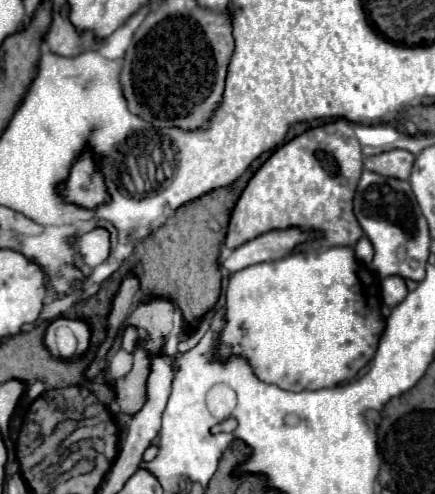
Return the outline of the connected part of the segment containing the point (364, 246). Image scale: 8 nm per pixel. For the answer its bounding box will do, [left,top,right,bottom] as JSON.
[354,236,374,266]

